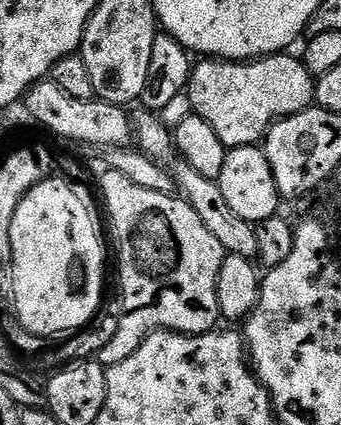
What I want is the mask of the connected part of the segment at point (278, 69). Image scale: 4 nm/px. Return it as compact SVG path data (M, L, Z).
M288 52L273 53L269 57L258 57L256 61L223 61L220 59L201 59L193 66L187 90L191 107L196 116L207 119L215 130L215 135L225 145L226 150L238 149L244 145L257 145L268 133L269 128L285 117L310 108L317 90L315 78L307 71L300 56L289 57Z

